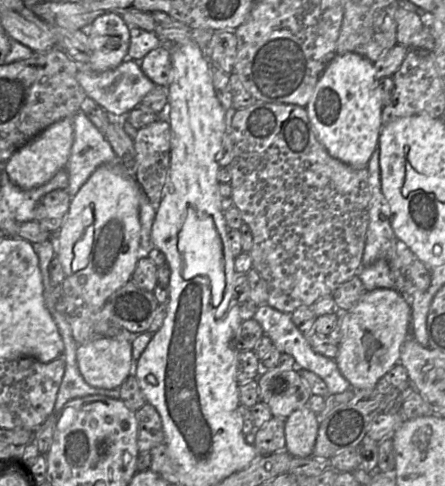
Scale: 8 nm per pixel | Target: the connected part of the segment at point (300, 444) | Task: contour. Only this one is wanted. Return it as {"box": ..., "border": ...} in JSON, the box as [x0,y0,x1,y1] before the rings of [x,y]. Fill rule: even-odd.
{"box":[285,406,318,457],"border":[[[308,406],[293,411],[285,419],[285,450],[293,457],[311,457],[318,429],[318,415]]]}

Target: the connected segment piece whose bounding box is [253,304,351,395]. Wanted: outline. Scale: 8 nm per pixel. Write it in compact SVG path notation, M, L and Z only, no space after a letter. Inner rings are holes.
M268 304L258 306L253 318L260 324L265 335L271 338L274 346L282 353L295 358L298 369L309 370L317 374L327 385L330 395L340 394L351 387L340 372L335 359L316 353L310 346L307 335L303 334L293 323L290 313L278 311Z

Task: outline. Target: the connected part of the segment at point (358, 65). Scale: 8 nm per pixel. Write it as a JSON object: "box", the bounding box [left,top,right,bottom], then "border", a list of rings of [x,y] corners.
{"box":[306,52,383,169],"border":[[[354,52],[336,54],[321,73],[306,106],[316,136],[328,153],[356,169],[368,166],[382,129],[383,104],[373,63]]]}

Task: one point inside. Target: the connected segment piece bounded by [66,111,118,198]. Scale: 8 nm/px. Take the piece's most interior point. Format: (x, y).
(90, 149)

